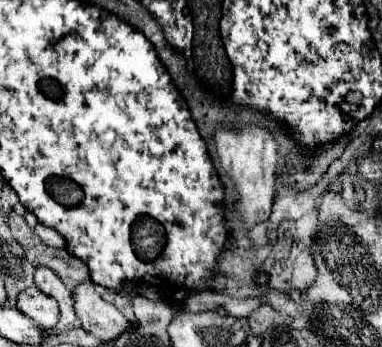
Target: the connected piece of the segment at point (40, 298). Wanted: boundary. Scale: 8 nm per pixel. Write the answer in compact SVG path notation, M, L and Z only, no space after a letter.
M32 286L32 288L24 290L24 294L20 294L20 302L16 304L16 308L46 330L54 328L60 318L60 308L58 308L56 300L44 292L40 292L36 286Z

